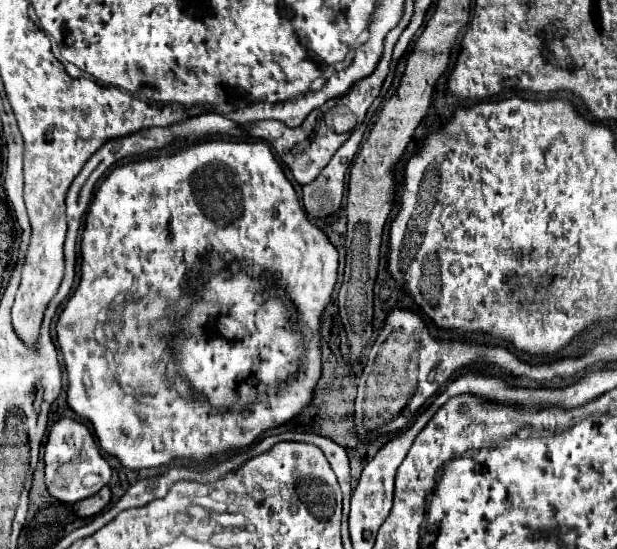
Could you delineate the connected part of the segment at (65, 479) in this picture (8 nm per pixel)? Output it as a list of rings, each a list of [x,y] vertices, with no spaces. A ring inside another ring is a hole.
[[[63,417],[51,427],[43,457],[45,457],[47,489],[55,499],[63,503],[77,503],[85,497],[95,495],[111,479],[111,465],[101,455],[89,427],[71,417]]]

